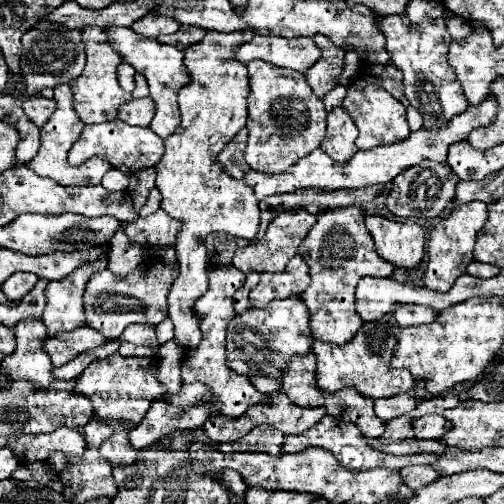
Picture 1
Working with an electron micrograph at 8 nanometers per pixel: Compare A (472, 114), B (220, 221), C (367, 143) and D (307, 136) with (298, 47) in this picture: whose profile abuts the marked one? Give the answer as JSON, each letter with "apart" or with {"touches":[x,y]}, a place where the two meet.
{"A":"apart","B":{"touches":[236,49]},"C":"apart","D":{"touches":[275,65]}}

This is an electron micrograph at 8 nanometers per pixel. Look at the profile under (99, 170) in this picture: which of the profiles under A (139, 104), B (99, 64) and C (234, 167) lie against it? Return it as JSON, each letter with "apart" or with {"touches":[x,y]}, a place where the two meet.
{"A":"apart","B":{"touches":[72,106]},"C":"apart"}

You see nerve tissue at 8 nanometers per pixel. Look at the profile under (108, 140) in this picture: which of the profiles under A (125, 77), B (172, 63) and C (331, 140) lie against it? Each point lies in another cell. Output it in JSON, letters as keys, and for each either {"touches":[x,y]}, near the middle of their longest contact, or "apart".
{"A":"apart","B":{"touches":[155,133]},"C":"apart"}

